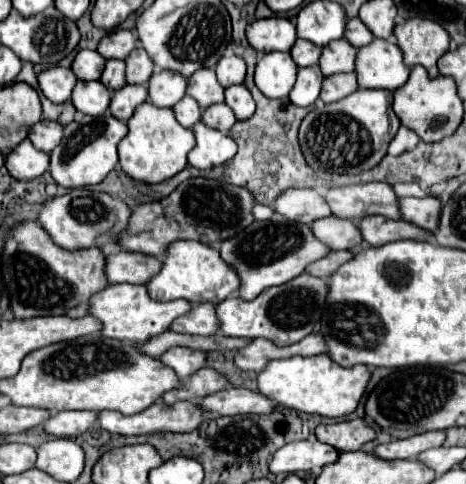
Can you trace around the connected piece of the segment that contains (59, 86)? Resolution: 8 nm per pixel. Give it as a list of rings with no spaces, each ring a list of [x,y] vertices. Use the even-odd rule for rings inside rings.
[[[53,66],[39,74],[39,88],[49,98],[55,100],[55,104],[67,102],[71,98],[71,90],[77,84],[77,76],[71,68]]]

